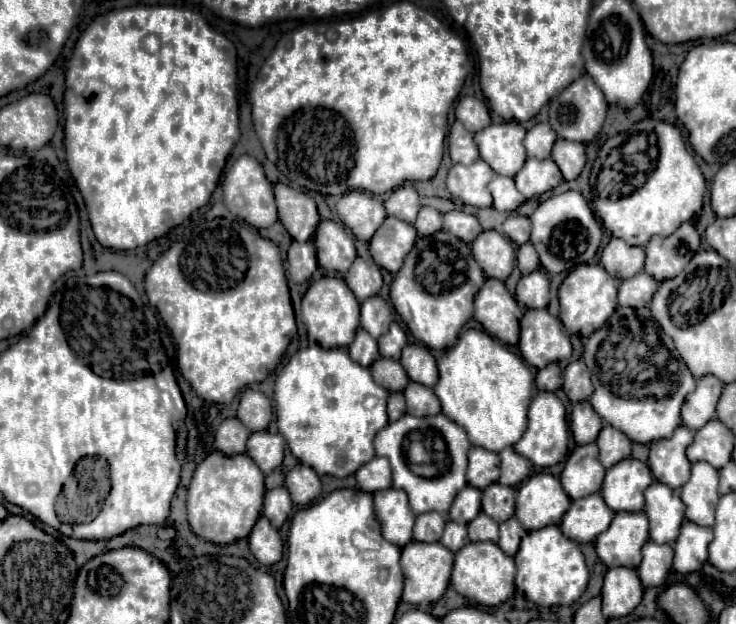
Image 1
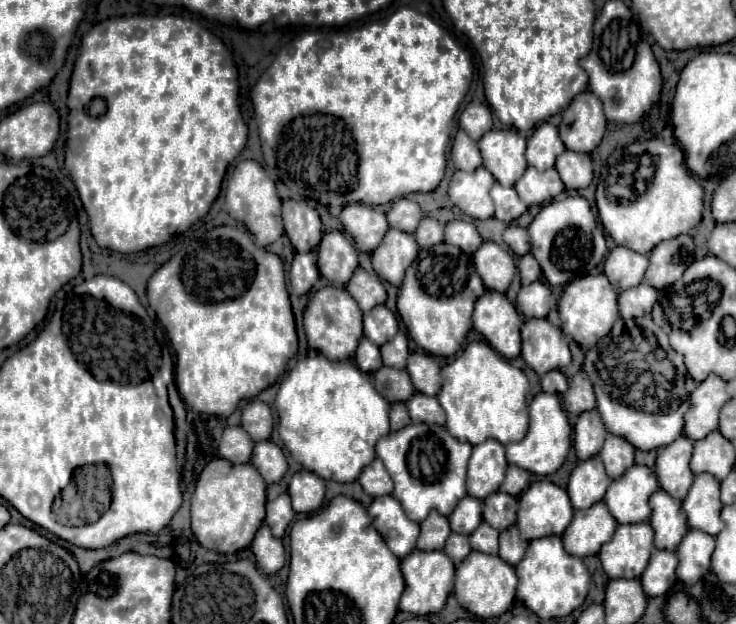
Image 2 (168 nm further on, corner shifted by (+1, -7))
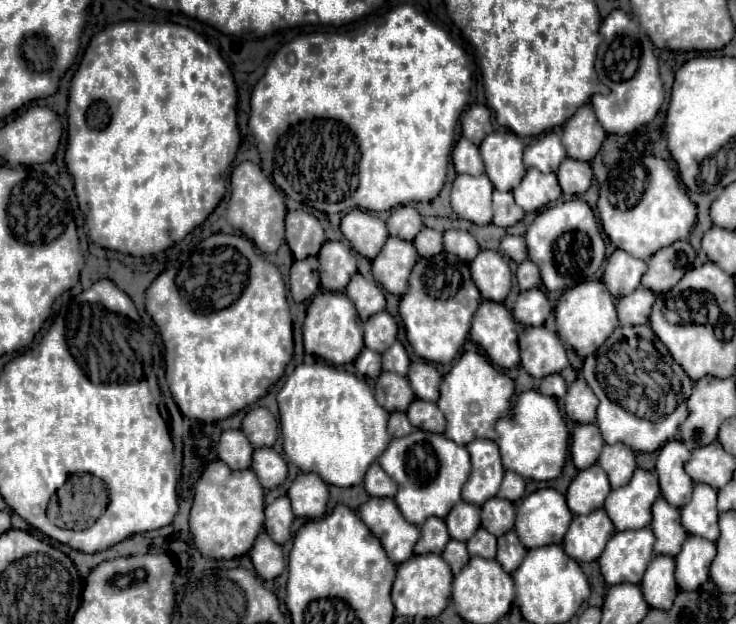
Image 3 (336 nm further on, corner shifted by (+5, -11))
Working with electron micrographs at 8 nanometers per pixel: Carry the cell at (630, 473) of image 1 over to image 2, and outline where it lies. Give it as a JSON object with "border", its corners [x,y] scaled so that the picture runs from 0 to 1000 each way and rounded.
{"border":[[[861,745],[853,761],[832,771],[821,803],[840,838],[870,838],[883,832],[880,800],[894,784],[891,758],[878,745]]]}

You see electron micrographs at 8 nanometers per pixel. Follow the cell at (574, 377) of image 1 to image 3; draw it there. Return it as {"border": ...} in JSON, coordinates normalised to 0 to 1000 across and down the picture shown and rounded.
{"border":[[[785,601],[785,607],[772,617],[769,649],[766,649],[769,668],[783,678],[804,678],[810,668],[810,652],[813,652],[810,633],[804,630],[793,604]]]}

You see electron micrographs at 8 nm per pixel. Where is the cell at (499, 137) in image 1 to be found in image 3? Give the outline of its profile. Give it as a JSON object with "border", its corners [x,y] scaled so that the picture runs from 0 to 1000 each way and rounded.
{"border":[[[666,213],[652,229],[652,248],[660,264],[660,280],[668,287],[677,306],[696,306],[707,296],[707,287],[715,277],[709,261],[712,229],[696,213]]]}

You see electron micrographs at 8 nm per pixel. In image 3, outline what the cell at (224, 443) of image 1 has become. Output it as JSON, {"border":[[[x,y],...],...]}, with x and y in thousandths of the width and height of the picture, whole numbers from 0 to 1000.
{"border":[[[304,691],[296,710],[296,736],[313,752],[337,752],[345,716],[337,710],[329,691]]]}

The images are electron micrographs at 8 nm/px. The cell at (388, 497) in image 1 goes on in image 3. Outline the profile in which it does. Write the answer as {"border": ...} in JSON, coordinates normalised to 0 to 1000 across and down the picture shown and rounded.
{"border":[[[505,796],[486,816],[486,822],[497,845],[516,864],[516,870],[522,870],[522,883],[527,883],[527,893],[538,905],[560,893],[560,877],[571,861],[571,848],[543,825],[535,800]]]}

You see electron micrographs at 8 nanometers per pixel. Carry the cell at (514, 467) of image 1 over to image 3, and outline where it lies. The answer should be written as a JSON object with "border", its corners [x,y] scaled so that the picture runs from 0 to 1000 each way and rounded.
{"border":[[[688,755],[679,787],[677,787],[677,796],[690,800],[690,803],[704,803],[712,793],[712,787],[715,787],[712,768],[707,761],[701,761],[698,755]]]}

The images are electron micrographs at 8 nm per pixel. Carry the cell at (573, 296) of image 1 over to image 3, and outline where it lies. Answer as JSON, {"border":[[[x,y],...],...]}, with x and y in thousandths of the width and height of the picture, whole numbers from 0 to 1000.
{"border":[[[793,450],[785,454],[783,460],[772,463],[758,489],[755,489],[755,524],[758,524],[758,540],[780,556],[780,563],[785,566],[788,575],[804,569],[834,530],[834,524],[840,521],[840,508],[837,508],[837,495],[834,495],[834,476],[829,473],[829,466],[821,460],[818,450]]]}

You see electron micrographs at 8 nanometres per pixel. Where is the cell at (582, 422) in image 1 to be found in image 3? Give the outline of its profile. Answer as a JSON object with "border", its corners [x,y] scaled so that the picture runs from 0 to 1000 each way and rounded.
{"border":[[[810,678],[783,681],[780,694],[777,694],[777,713],[774,713],[780,745],[785,752],[796,752],[804,742],[810,742],[810,736],[818,723],[818,713],[821,713],[821,704],[818,704]]]}

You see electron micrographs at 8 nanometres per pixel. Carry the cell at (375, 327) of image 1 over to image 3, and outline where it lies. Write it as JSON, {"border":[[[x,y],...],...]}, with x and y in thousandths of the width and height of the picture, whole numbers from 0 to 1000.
{"border":[[[516,498],[516,505],[505,505],[505,511],[495,518],[495,553],[505,563],[522,566],[538,546],[538,534],[541,521],[533,505]]]}

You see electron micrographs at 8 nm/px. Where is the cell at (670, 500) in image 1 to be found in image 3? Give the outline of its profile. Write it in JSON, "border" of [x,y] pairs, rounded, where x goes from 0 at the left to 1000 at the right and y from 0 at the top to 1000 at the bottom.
{"border":[[[894,796],[886,809],[886,851],[891,857],[891,889],[921,889],[935,854],[924,838],[924,819],[913,813],[902,796]]]}

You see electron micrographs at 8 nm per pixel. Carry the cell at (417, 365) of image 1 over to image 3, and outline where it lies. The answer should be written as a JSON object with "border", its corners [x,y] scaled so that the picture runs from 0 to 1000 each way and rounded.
{"border":[[[568,579],[557,585],[554,595],[554,611],[560,614],[560,623],[568,639],[576,643],[592,643],[595,639],[595,617],[598,617],[601,601],[592,595],[587,582]]]}

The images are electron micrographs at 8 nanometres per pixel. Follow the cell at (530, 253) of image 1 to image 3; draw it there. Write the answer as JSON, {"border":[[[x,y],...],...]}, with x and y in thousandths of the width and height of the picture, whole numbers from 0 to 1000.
{"border":[[[715,415],[712,421],[704,425],[701,447],[704,447],[707,463],[715,466],[715,463],[723,463],[723,460],[734,457],[734,434],[731,434],[731,428],[720,415]]]}

